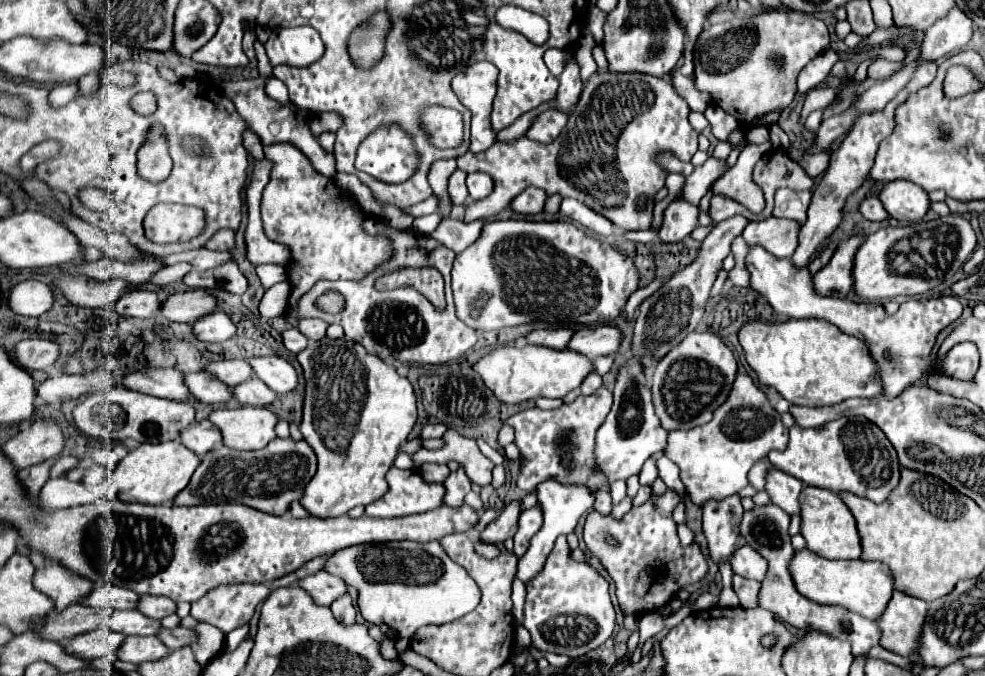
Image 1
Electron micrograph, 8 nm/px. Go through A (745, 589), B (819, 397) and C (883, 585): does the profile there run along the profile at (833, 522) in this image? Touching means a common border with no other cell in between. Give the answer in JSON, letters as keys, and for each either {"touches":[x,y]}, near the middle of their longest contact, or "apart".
{"A":"apart","B":"apart","C":{"touches":[829,558]}}

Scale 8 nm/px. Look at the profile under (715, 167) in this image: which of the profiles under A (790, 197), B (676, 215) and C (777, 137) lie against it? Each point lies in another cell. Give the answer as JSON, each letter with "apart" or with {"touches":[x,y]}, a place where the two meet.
{"A":"apart","B":{"touches":[688,201]},"C":"apart"}

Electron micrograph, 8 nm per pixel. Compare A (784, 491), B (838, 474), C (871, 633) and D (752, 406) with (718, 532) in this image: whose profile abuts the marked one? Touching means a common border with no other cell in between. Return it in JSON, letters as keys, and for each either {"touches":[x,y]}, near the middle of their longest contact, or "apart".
{"A":"apart","B":"apart","C":{"touches":[740,529]},"D":{"touches":[720,500]}}

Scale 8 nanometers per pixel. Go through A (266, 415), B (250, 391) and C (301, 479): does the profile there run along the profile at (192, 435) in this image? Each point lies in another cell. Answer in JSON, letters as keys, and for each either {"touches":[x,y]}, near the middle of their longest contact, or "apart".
{"A":{"touches":[217,428]},"B":"apart","C":{"touches":[211,449]}}

